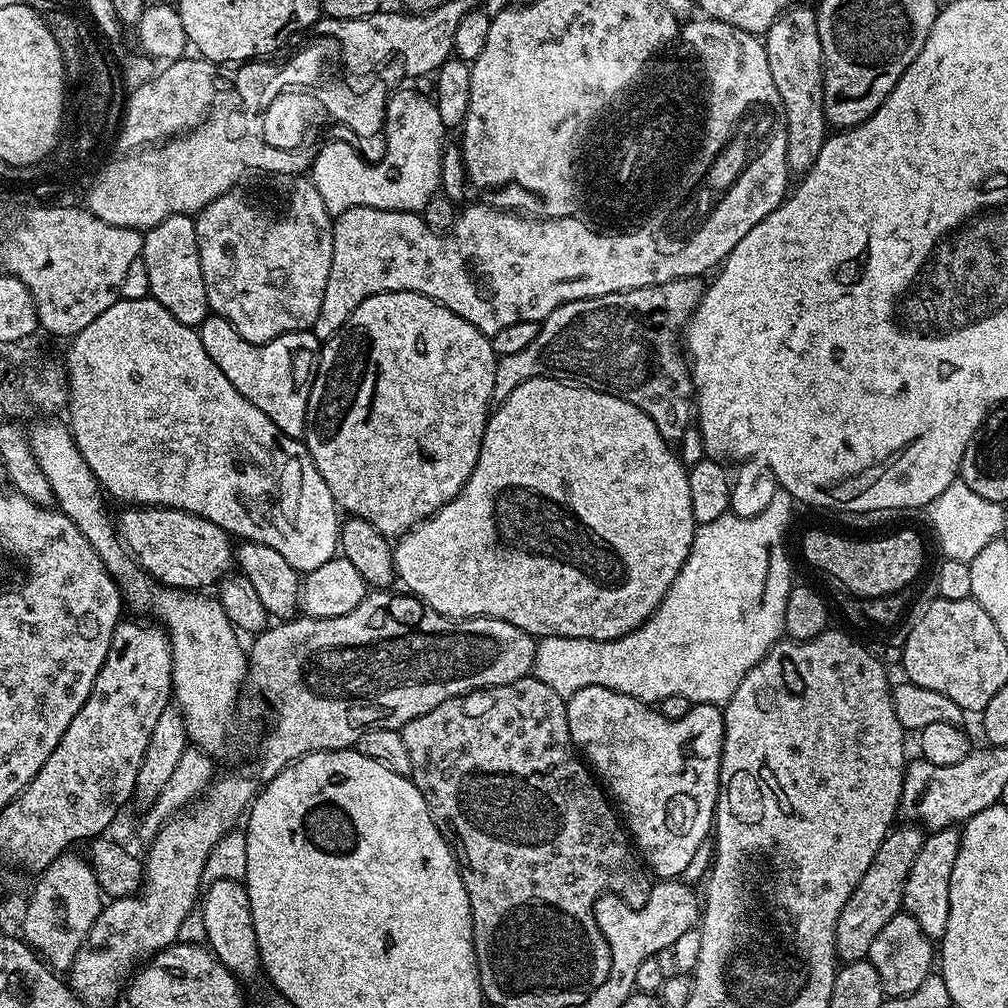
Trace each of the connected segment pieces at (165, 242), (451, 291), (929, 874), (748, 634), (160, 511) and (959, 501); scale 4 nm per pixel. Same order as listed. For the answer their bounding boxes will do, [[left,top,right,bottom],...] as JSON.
[[140,215,210,328],[311,18,790,342],[903,827,959,942],[531,490,794,706],[115,506,234,590],[926,478,1004,561]]

